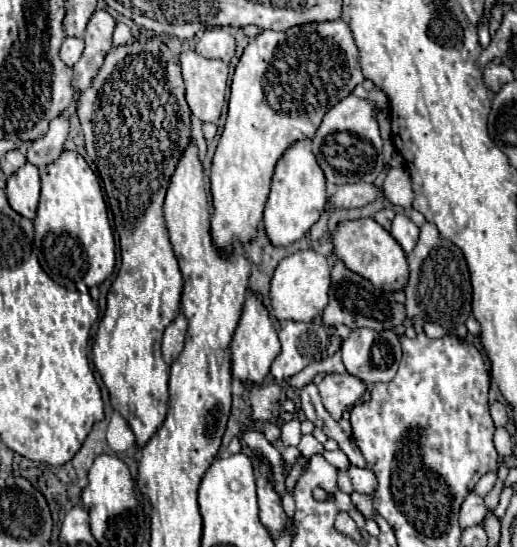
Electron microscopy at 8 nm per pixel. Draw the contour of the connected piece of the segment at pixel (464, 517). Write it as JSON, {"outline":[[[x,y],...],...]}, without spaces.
{"outline":[[[471,492],[465,502],[461,504],[461,512],[459,512],[459,524],[461,528],[469,528],[469,526],[477,526],[485,520],[487,516],[487,508],[483,504],[483,498],[477,496],[475,492]]]}

